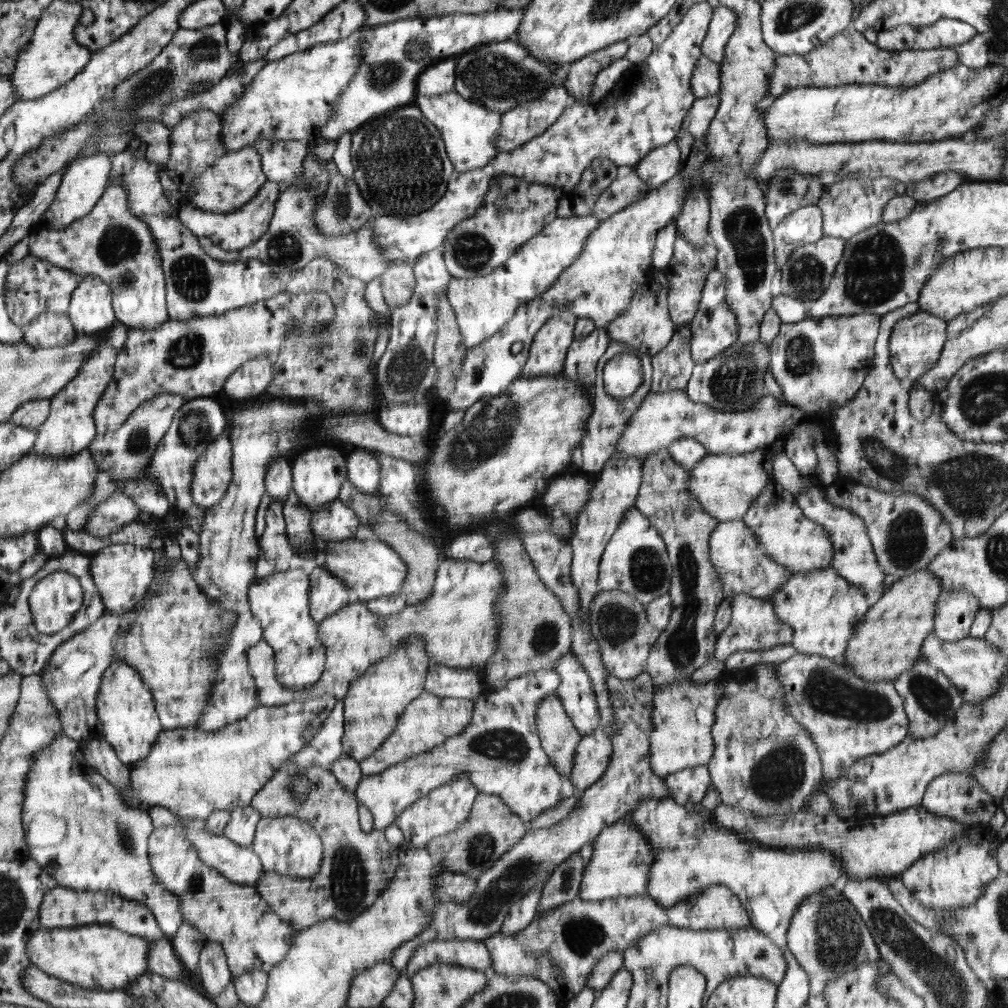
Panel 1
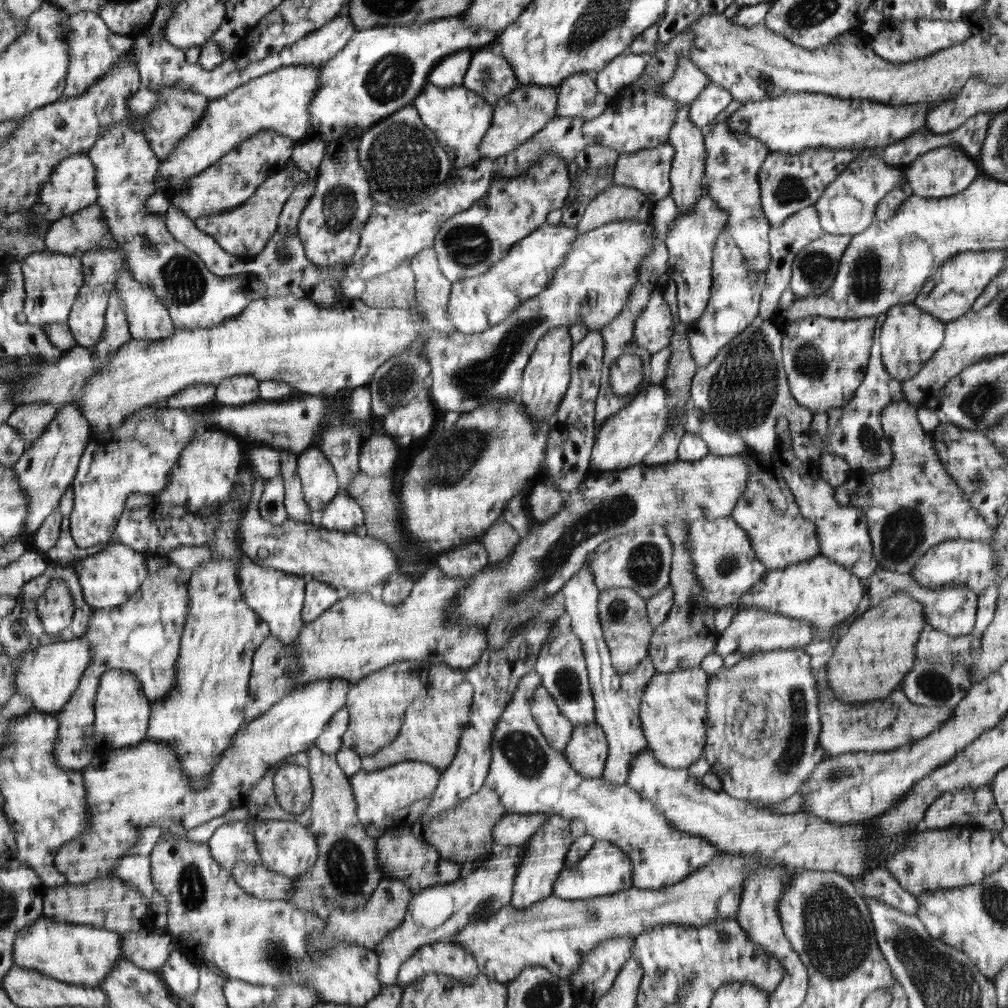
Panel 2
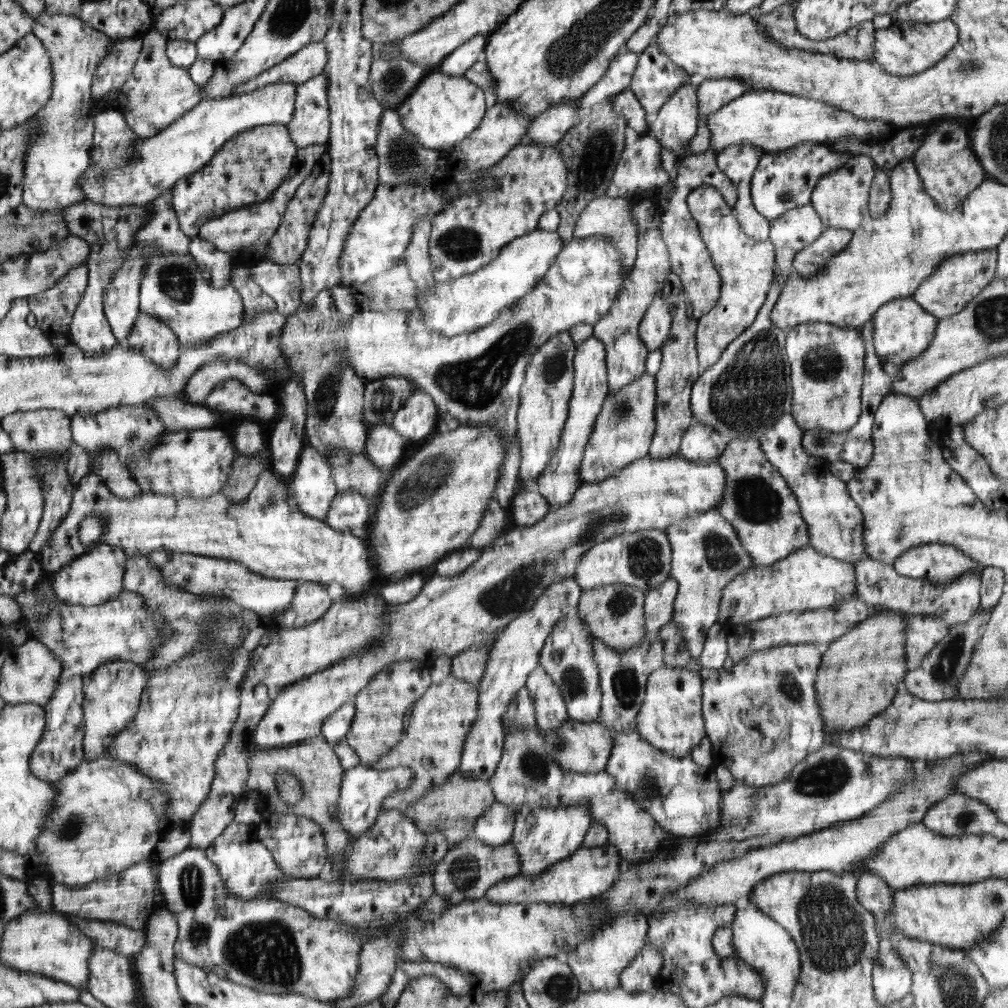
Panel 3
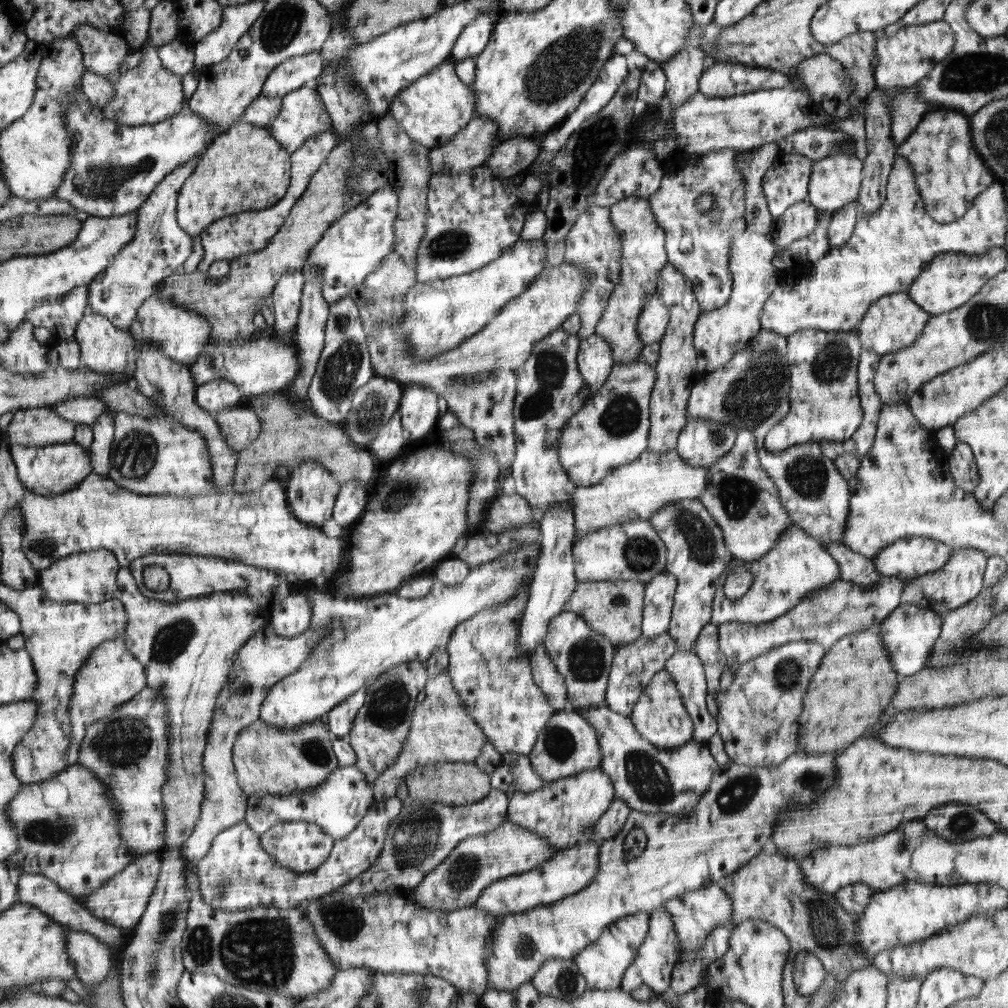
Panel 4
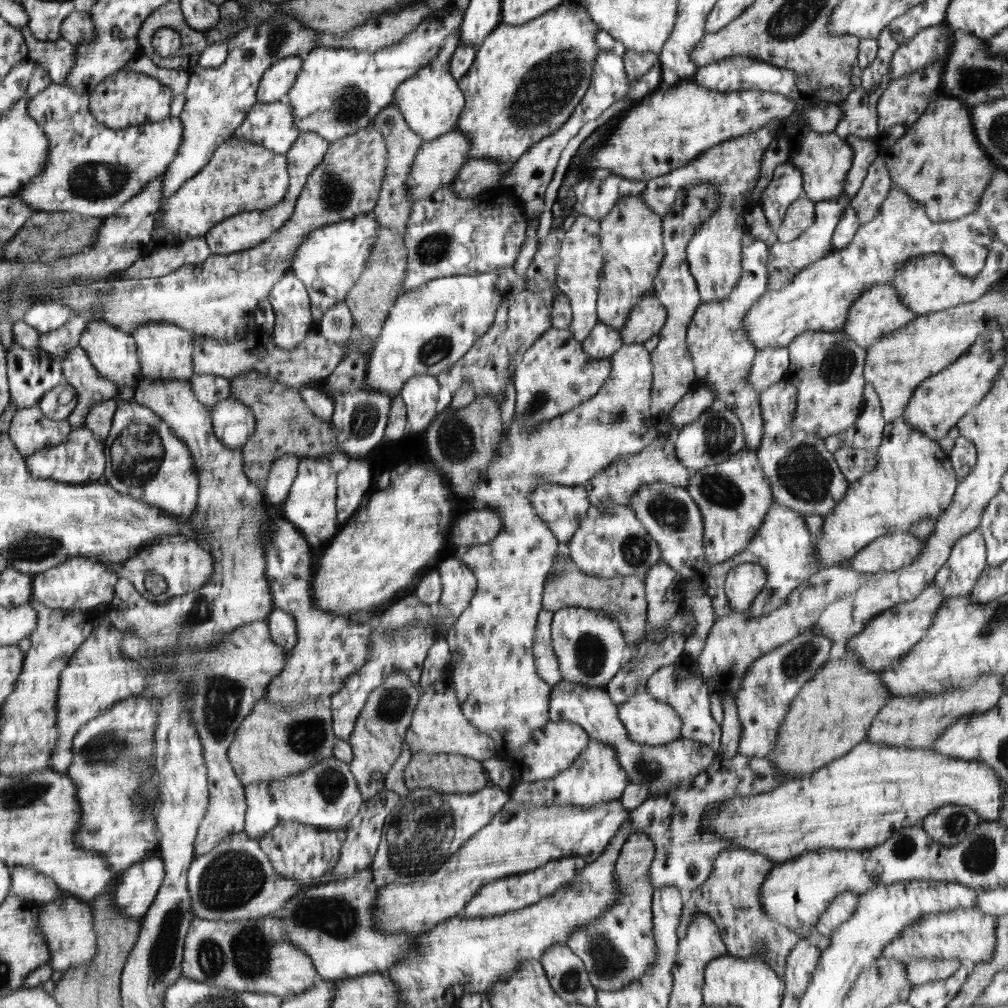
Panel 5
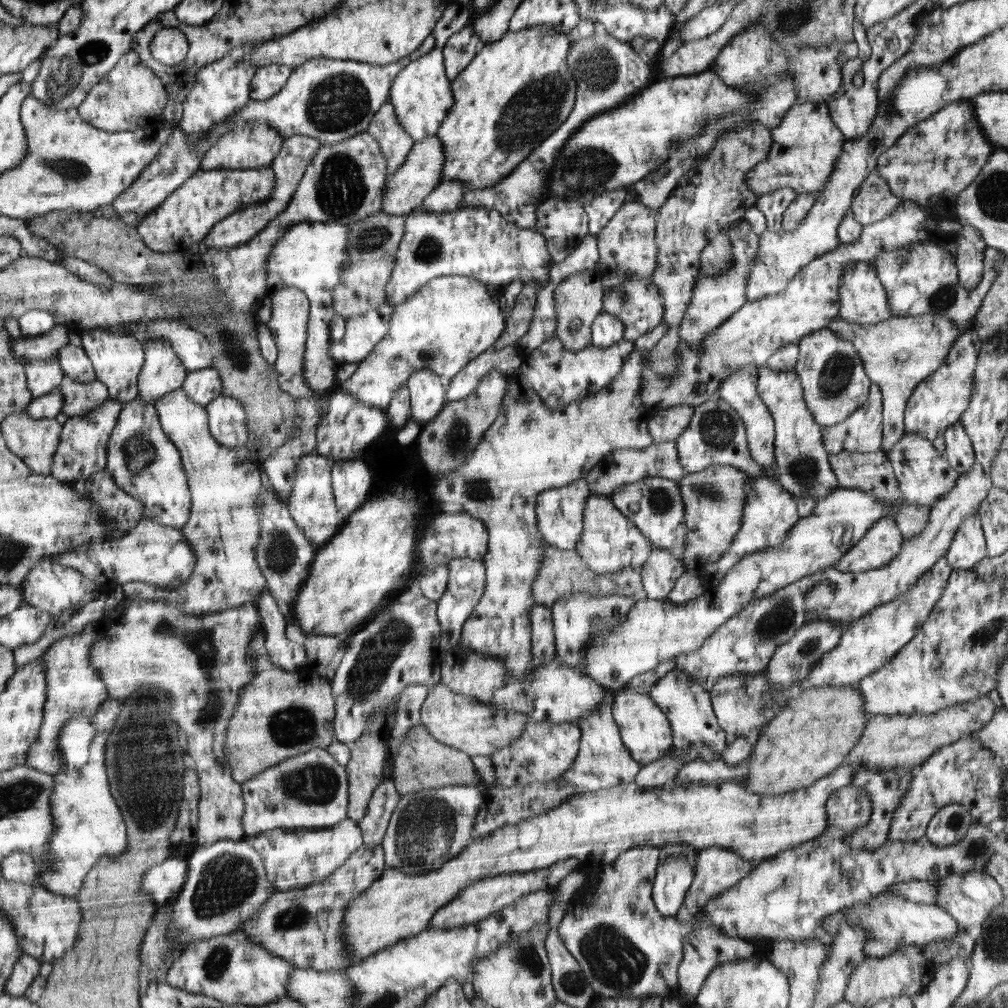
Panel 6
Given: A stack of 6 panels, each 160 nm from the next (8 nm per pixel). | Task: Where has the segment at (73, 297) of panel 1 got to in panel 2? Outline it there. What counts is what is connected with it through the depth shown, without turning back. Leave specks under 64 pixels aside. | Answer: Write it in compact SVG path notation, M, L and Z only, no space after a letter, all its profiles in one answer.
M89 249L80 258L82 285L78 288L66 322L70 334L77 346L91 348L96 345L104 333L104 313L111 293L115 290L117 273L123 266L123 259L117 253L103 249Z

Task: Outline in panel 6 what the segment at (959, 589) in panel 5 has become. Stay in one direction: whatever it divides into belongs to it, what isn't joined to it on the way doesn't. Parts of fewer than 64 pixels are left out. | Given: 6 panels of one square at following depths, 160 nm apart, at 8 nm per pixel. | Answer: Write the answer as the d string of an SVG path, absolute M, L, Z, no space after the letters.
M976 513L963 520L950 541L951 544L946 550L946 561L947 566L952 569L975 568L975 564L986 557L986 544Z

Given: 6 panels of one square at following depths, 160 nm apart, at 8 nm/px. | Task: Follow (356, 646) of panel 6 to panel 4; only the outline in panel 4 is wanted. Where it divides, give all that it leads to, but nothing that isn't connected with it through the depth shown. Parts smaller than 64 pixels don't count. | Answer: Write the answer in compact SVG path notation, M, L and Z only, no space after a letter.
M361 687L361 690L342 701L324 716L331 738L339 739L348 735L354 716L363 705L365 692L366 687Z

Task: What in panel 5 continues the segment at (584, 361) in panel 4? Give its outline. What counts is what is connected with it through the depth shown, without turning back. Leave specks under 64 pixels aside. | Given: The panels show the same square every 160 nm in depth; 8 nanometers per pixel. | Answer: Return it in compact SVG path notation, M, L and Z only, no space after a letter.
M599 322L580 342L582 351L588 358L610 358L621 345L619 332Z

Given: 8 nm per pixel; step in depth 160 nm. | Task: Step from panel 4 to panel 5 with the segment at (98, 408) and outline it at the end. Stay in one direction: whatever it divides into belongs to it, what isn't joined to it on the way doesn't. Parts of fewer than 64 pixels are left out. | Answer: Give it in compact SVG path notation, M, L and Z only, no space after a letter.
M62 380L57 386L48 390L36 405L49 419L63 420L76 408L75 388Z

